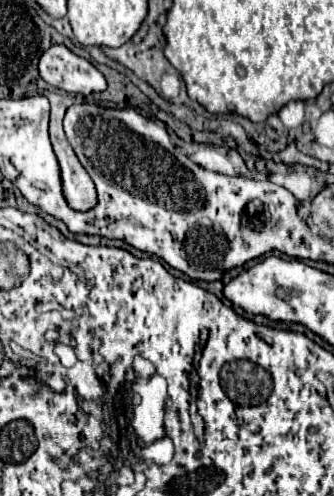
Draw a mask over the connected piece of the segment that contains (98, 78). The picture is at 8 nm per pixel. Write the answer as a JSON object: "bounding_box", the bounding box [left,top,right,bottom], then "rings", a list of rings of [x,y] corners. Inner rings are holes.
{"bounding_box":[39,44,105,93],"rings":[[[53,44],[39,58],[39,74],[51,86],[70,93],[103,92],[105,76],[85,58],[73,54],[63,44]]]}

